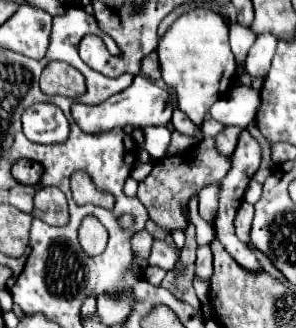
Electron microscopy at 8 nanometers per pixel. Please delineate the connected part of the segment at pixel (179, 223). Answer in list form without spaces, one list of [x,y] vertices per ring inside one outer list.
[[[203,139],[179,155],[167,155],[155,161],[149,177],[139,183],[137,197],[143,201],[143,205],[149,211],[149,217],[157,223],[157,227],[165,229],[167,233],[173,233],[177,229],[185,231],[189,227],[191,197],[197,195],[205,185],[219,183],[227,175],[229,167],[231,167],[229,157],[221,155],[215,149],[213,139]]]

